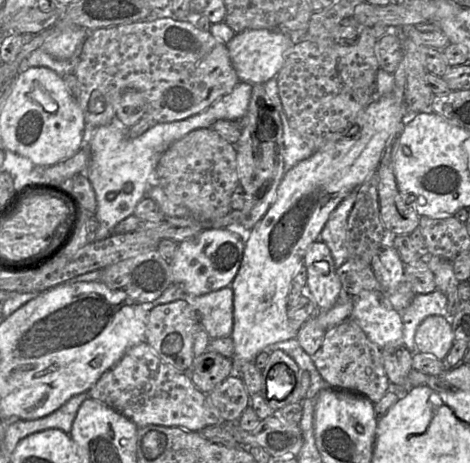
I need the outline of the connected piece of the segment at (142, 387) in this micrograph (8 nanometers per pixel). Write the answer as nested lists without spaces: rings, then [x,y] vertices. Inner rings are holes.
[[[146,341],[130,348],[88,394],[130,419],[138,428],[161,425],[199,433],[207,426],[222,424],[208,396],[193,384],[188,373],[179,372],[162,361]]]

